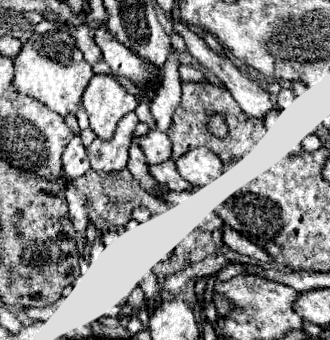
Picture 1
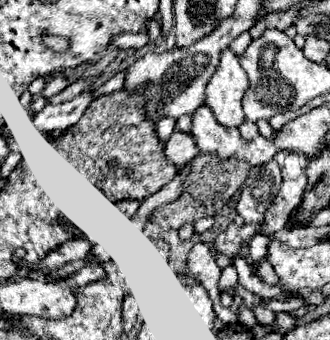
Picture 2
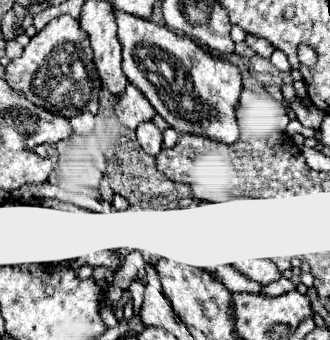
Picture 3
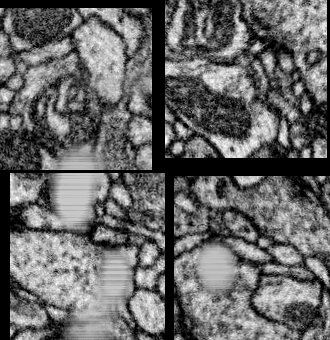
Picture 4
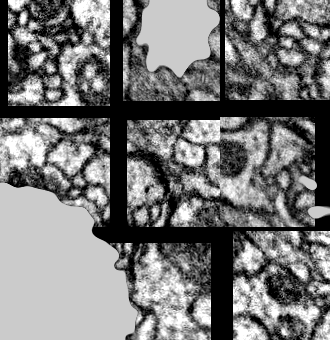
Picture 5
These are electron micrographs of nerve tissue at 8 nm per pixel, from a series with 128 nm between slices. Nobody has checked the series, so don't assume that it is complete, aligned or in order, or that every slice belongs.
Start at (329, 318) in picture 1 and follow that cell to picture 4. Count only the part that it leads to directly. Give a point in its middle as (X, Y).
(295, 301)

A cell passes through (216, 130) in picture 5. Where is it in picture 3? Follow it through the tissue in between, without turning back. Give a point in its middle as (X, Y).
(135, 107)

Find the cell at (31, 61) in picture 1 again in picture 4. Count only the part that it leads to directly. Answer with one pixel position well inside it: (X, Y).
(70, 126)

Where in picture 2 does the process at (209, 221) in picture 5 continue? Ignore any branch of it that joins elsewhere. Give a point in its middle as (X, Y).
(95, 332)

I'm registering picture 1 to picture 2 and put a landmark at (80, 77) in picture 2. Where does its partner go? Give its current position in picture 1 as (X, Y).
(253, 75)

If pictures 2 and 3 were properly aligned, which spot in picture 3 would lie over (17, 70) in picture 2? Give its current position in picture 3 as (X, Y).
(310, 51)

